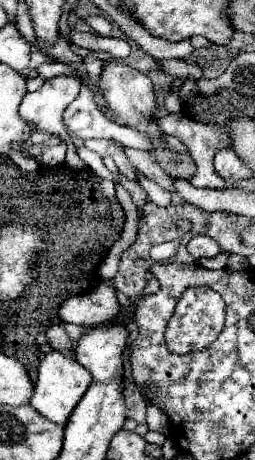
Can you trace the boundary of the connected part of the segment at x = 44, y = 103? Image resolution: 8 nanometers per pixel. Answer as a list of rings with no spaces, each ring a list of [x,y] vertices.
[[[62,75],[62,77],[46,79],[46,83],[44,83],[38,91],[24,95],[24,99],[22,99],[22,103],[20,103],[20,117],[24,119],[24,123],[34,125],[36,131],[46,131],[46,133],[52,133],[52,135],[60,135],[62,141],[67,142],[67,145],[69,145],[64,165],[76,170],[82,170],[89,169],[89,167],[78,156],[71,138],[66,129],[64,129],[64,123],[62,123],[62,113],[64,113],[64,109],[68,107],[68,103],[72,103],[72,101],[76,99],[78,91],[80,91],[80,79],[76,79],[76,77]]]

